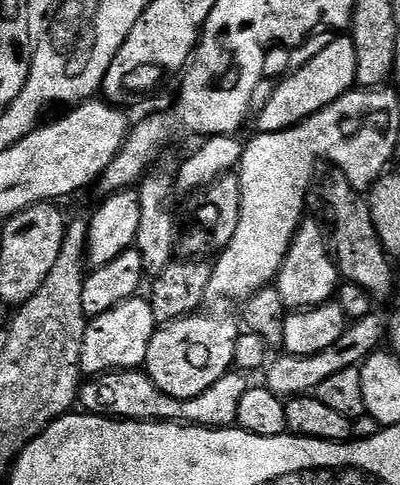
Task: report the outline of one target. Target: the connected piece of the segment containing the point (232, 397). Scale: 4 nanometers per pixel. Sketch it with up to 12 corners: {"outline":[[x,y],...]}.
{"outline":[[142,370],[87,379],[77,403],[111,420],[229,428],[247,377],[181,400]]}

